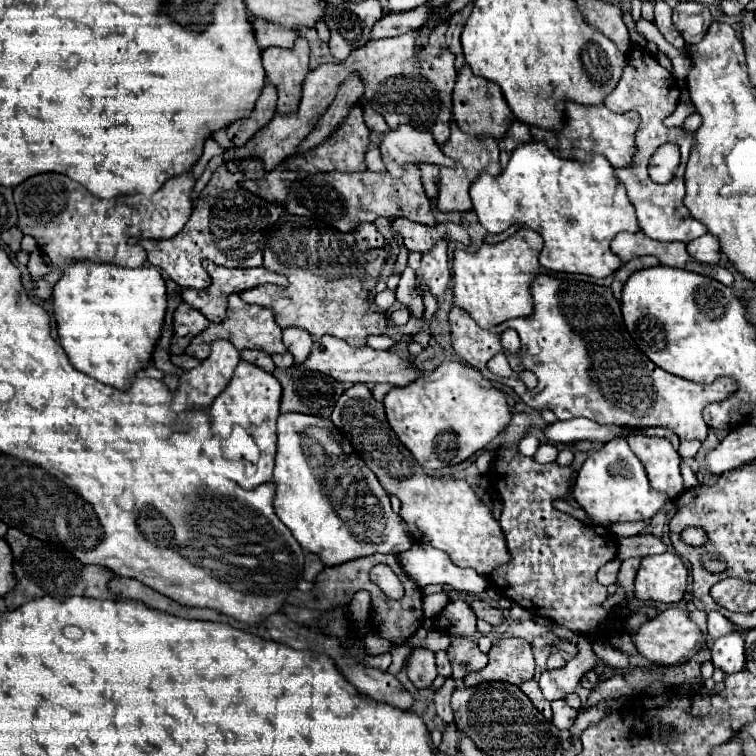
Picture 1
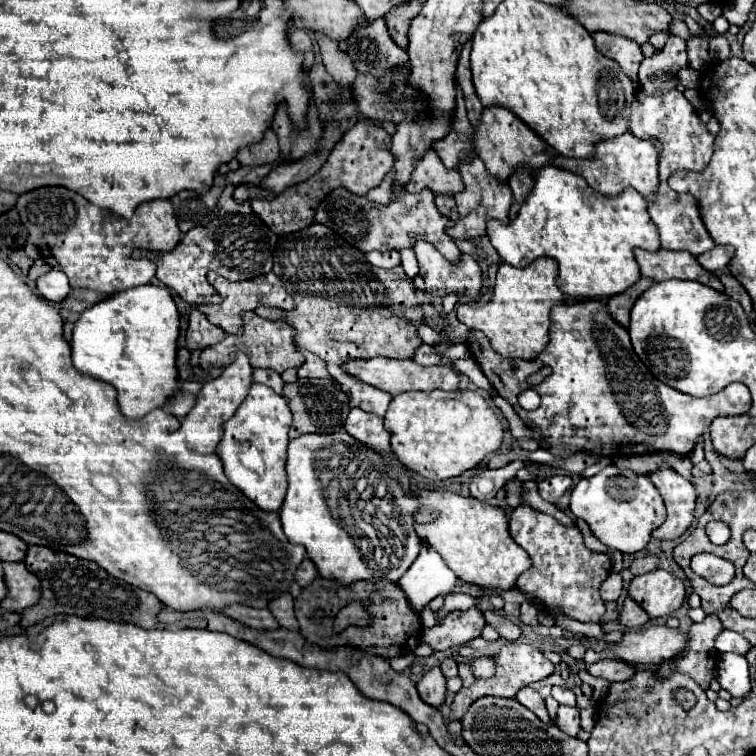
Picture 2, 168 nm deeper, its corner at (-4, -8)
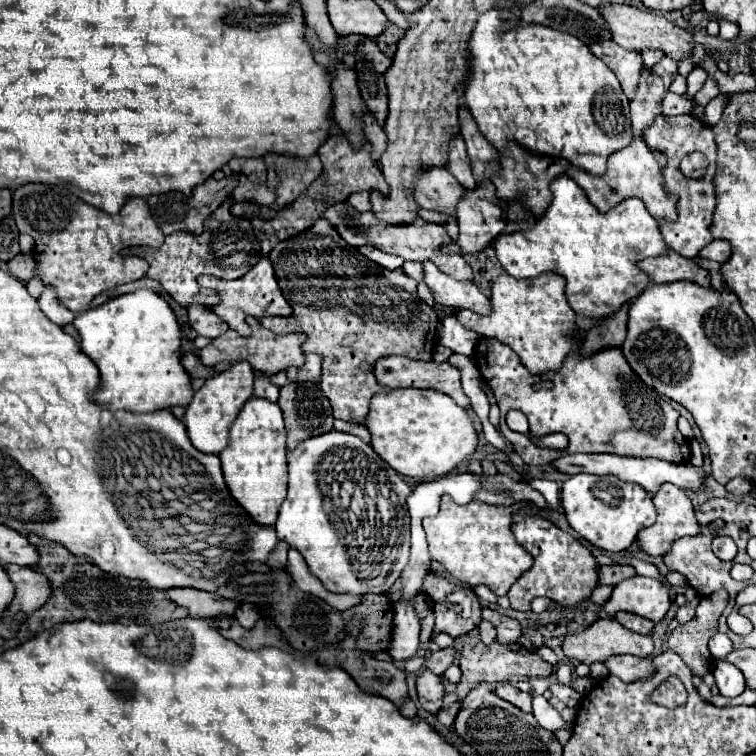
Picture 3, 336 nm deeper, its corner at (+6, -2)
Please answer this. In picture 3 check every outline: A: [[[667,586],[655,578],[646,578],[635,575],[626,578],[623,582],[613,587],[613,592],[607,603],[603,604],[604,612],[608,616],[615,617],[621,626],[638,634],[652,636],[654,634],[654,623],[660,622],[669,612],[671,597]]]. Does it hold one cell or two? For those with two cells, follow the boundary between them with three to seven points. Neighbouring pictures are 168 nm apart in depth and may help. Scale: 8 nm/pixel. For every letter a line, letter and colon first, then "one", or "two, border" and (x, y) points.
A: two, border (615, 616), (619, 611), (630, 611), (649, 619), (653, 623)

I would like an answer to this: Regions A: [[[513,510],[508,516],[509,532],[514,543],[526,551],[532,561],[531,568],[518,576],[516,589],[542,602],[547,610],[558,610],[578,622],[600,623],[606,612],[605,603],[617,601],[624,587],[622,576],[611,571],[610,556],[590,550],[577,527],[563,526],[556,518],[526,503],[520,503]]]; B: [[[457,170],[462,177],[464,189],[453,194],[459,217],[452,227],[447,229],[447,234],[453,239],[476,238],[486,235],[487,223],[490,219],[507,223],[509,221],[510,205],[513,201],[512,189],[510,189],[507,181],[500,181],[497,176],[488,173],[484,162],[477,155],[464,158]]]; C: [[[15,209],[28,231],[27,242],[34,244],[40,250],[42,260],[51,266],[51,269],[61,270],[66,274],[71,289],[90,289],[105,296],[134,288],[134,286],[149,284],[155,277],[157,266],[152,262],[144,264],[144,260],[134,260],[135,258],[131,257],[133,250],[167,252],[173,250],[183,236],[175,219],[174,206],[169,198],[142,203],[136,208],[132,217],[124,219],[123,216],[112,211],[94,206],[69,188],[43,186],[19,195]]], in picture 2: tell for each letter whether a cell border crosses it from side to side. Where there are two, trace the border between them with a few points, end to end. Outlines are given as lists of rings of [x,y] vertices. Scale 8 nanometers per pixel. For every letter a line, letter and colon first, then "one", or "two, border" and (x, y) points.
A: two, border (610, 570), (598, 588), (598, 593), (604, 603)
B: one
C: one

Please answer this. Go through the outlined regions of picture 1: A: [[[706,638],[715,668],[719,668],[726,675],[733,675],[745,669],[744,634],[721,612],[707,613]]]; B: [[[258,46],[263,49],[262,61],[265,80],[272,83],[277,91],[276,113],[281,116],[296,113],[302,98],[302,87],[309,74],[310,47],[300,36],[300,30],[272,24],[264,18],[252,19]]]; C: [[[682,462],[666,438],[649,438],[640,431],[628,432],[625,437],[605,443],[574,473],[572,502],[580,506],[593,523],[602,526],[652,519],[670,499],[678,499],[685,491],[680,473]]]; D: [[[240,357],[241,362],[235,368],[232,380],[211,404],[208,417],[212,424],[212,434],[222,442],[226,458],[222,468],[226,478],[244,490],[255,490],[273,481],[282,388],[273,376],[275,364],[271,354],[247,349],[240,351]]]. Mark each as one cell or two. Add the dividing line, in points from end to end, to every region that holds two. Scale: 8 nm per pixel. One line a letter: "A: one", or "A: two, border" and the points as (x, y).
A: two, border (739, 630), (721, 635), (709, 642)
B: two, border (299, 35), (294, 44), (289, 48), (270, 46), (263, 49)
C: two, border (625, 436), (629, 448), (641, 463), (649, 485), (662, 492), (669, 499)
D: two, border (241, 361), (248, 361), (272, 373)

